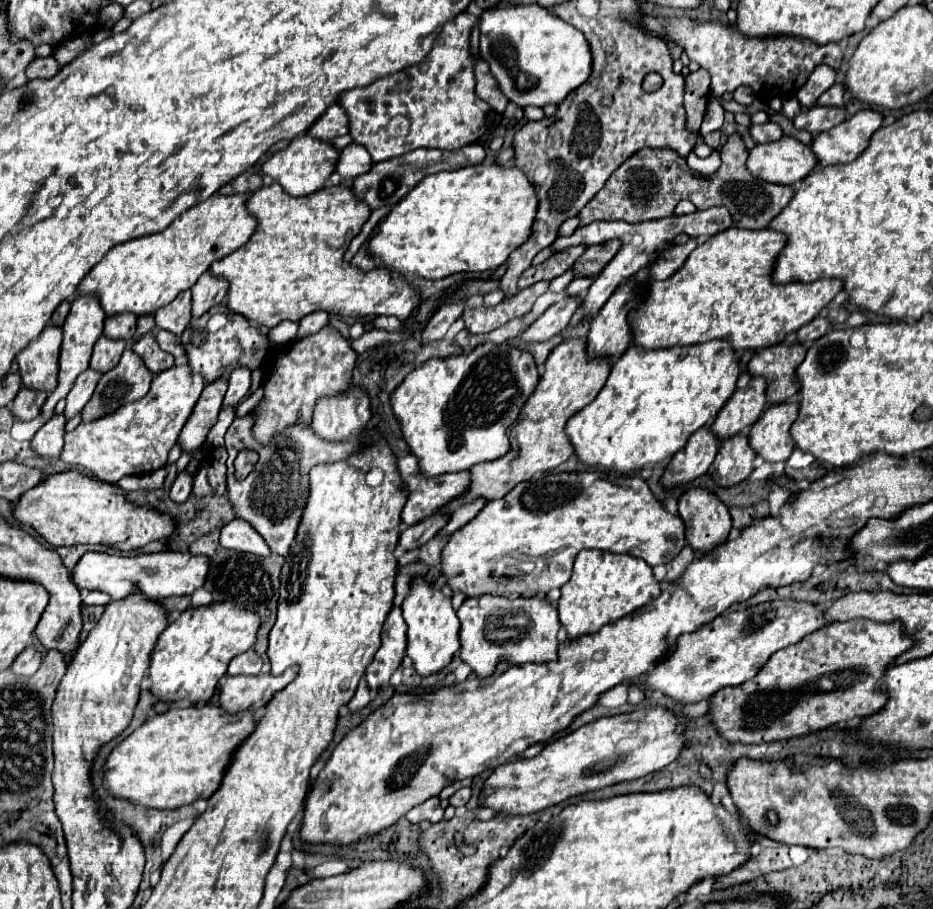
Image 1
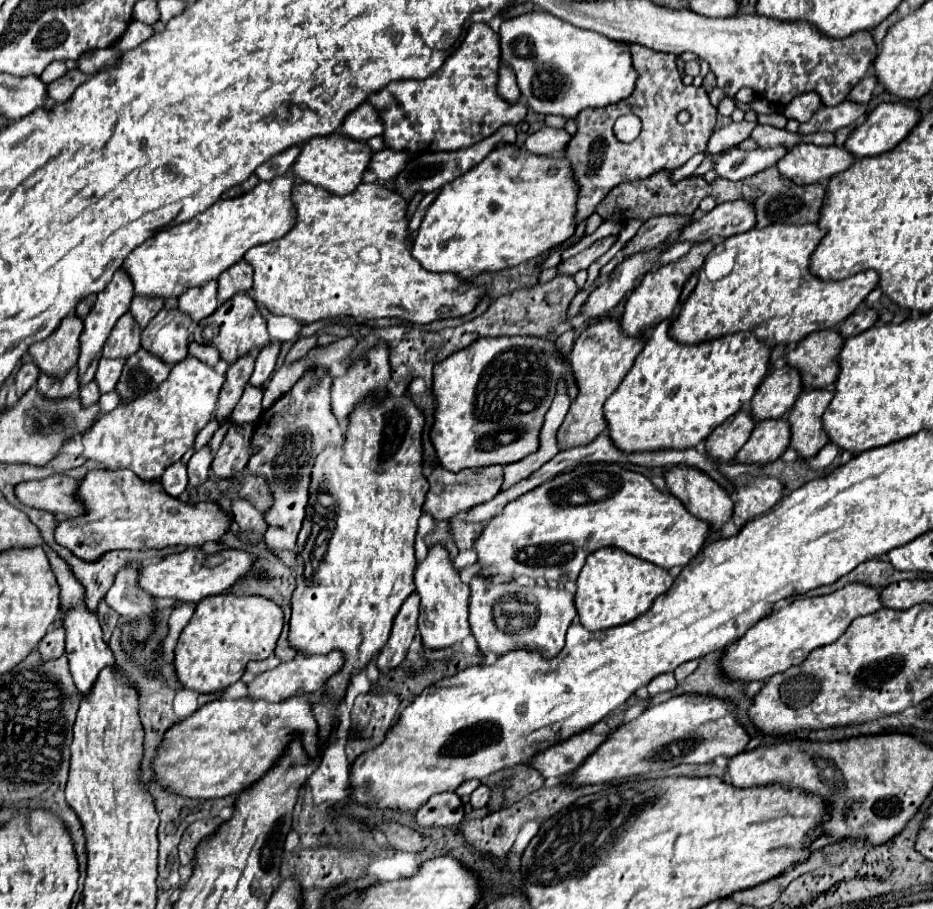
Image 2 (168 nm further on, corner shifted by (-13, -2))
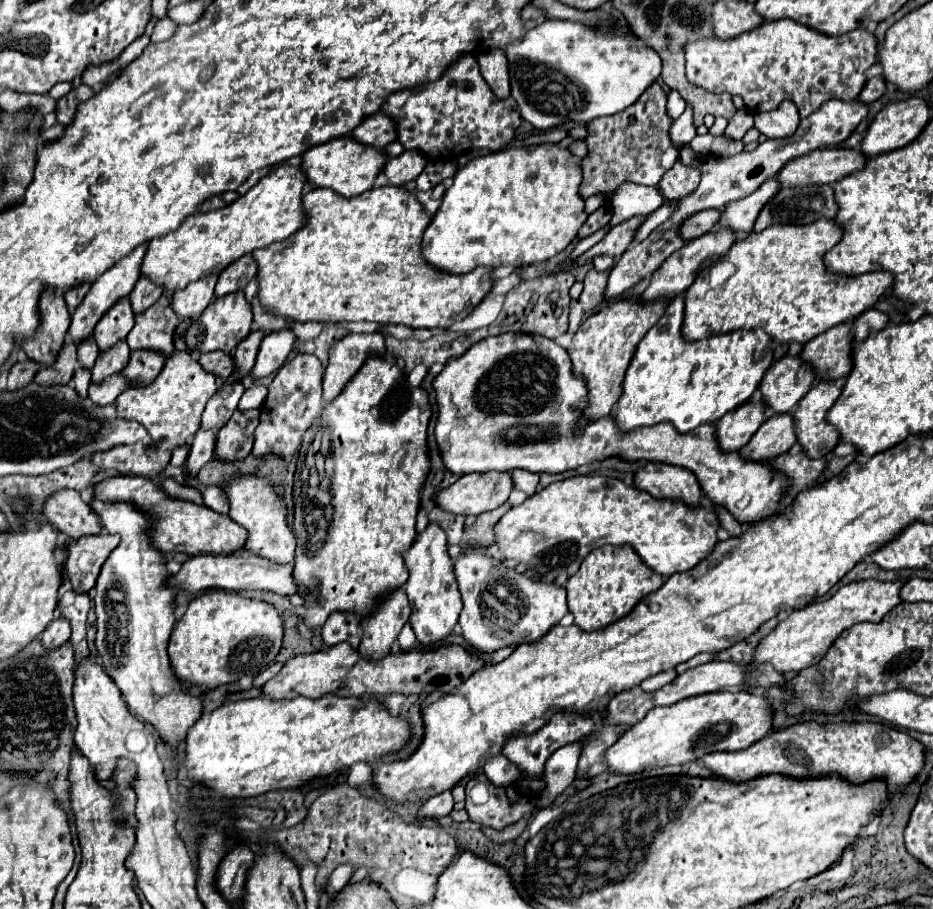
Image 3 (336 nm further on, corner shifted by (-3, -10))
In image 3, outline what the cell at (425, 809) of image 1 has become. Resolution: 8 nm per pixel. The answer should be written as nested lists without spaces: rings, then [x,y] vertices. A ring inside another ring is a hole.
[[[446,790],[438,796],[432,796],[420,810],[418,816],[420,818],[430,818],[430,816],[448,816],[454,808],[454,800],[452,800],[452,792]]]

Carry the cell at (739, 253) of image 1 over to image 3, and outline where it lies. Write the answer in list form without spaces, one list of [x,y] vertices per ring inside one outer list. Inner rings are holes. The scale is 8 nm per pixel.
[[[816,220],[806,226],[774,224],[762,232],[750,232],[746,238],[738,240],[728,252],[728,260],[736,264],[736,272],[718,288],[708,286],[708,278],[698,278],[686,292],[686,316],[682,334],[686,340],[700,340],[704,336],[728,334],[738,328],[766,328],[774,340],[780,342],[800,342],[806,344],[810,338],[822,334],[824,330],[846,322],[848,318],[858,318],[864,310],[872,308],[886,288],[892,286],[894,278],[890,272],[872,272],[862,276],[844,276],[826,270],[824,254],[838,244],[842,238],[842,226],[836,220]]]

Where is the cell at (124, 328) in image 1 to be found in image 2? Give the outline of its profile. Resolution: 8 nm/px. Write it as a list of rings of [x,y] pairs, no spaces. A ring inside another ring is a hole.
[[[134,296],[132,304],[130,304],[130,314],[138,322],[140,328],[146,328],[146,324],[162,310],[162,306],[164,306],[164,300]]]

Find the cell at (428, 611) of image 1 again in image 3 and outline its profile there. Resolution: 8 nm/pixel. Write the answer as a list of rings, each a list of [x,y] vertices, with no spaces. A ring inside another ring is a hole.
[[[434,522],[428,524],[426,530],[420,532],[414,538],[412,546],[404,552],[404,562],[410,570],[410,578],[406,582],[406,594],[412,604],[410,624],[416,632],[416,638],[424,646],[440,642],[448,634],[452,634],[462,610],[462,600],[460,600],[454,570],[452,570],[452,560],[448,556],[444,530]]]

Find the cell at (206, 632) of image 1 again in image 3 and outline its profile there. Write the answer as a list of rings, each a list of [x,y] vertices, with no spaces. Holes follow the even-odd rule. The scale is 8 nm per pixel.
[[[214,590],[214,592],[204,592],[202,596],[190,602],[186,614],[176,622],[172,630],[172,636],[168,642],[168,654],[170,654],[174,672],[178,672],[176,676],[182,682],[190,686],[198,686],[198,688],[204,688],[204,686],[218,688],[218,686],[232,684],[240,680],[242,676],[256,676],[266,666],[270,666],[276,654],[280,652],[282,636],[284,636],[282,618],[272,604],[250,600],[240,594],[232,594],[232,592]]]

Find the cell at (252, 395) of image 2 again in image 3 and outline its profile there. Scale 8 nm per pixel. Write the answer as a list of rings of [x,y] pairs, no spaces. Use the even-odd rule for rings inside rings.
[[[258,384],[250,386],[250,388],[242,394],[242,398],[240,398],[240,406],[238,406],[238,408],[240,408],[240,410],[260,408],[262,402],[264,402],[264,398],[266,398],[266,392],[268,392],[266,386],[258,386]]]

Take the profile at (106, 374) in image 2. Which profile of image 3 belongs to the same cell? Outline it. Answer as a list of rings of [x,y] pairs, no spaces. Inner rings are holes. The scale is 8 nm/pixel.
[[[120,340],[118,344],[114,344],[96,358],[96,364],[92,368],[92,380],[102,382],[106,376],[120,372],[128,364],[128,358],[130,358],[130,348],[126,340]]]

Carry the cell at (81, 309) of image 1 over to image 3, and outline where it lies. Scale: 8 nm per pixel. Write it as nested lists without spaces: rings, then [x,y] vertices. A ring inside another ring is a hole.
[[[140,244],[138,248],[134,248],[134,252],[130,252],[130,256],[124,256],[122,260],[118,260],[118,264],[114,264],[114,268],[108,268],[106,272],[102,272],[102,276],[98,276],[98,280],[92,284],[88,296],[82,300],[82,304],[72,314],[72,324],[68,328],[68,334],[76,344],[92,334],[96,322],[112,308],[112,304],[116,304],[120,298],[128,296],[128,292],[134,288],[136,280],[140,278],[138,268],[142,266],[144,254],[146,254],[146,244]]]

